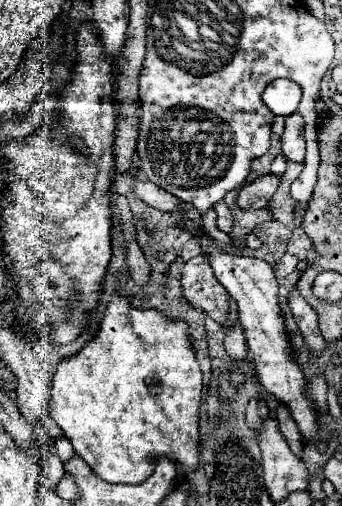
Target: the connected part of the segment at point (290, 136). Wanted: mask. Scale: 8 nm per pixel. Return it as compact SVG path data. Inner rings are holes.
M300 113L286 117L286 131L282 135L282 153L288 161L304 161L306 139L304 139L304 119Z

